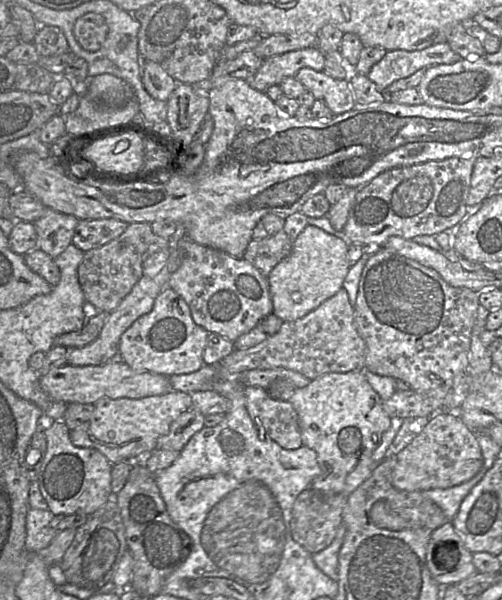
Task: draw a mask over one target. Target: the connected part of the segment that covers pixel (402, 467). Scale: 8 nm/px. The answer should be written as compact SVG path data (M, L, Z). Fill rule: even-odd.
M430 415L424 428L397 454L391 473L393 486L401 491L427 491L449 488L467 482L483 466L483 455L476 435L459 417Z

